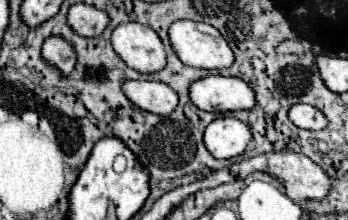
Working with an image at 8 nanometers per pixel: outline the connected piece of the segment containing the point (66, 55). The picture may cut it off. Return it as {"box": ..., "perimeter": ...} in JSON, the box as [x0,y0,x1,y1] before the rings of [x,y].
{"box":[42,35,76,75],"perimeter":[[[52,35],[44,41],[42,57],[46,61],[50,61],[54,67],[58,67],[64,75],[70,75],[76,65],[76,51],[72,49],[72,45],[66,39],[62,39],[58,35]]]}

